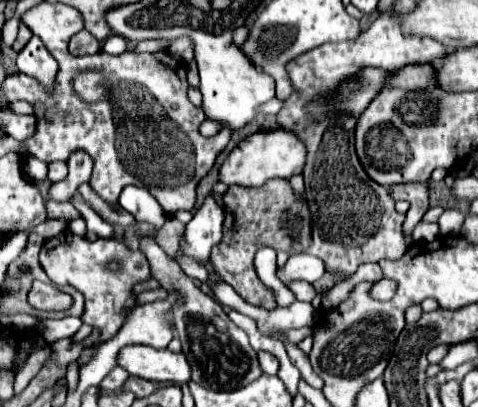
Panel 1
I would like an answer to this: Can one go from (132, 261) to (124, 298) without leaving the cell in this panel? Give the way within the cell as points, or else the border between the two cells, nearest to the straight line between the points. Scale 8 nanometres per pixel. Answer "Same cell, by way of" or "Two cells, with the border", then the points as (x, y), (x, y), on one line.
Same cell, by way of (128, 280)

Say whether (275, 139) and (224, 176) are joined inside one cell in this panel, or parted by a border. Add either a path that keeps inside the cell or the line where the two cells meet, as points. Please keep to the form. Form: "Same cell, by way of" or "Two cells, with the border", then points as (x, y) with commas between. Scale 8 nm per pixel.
Same cell, by way of (258, 158), (228, 177)

